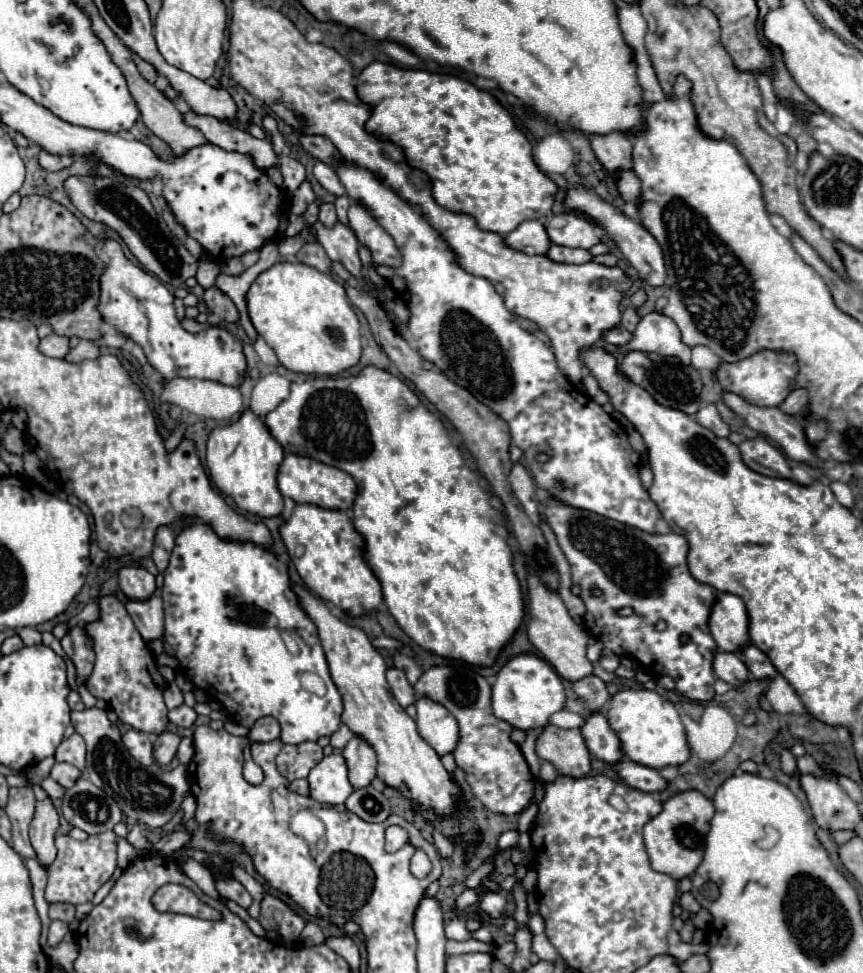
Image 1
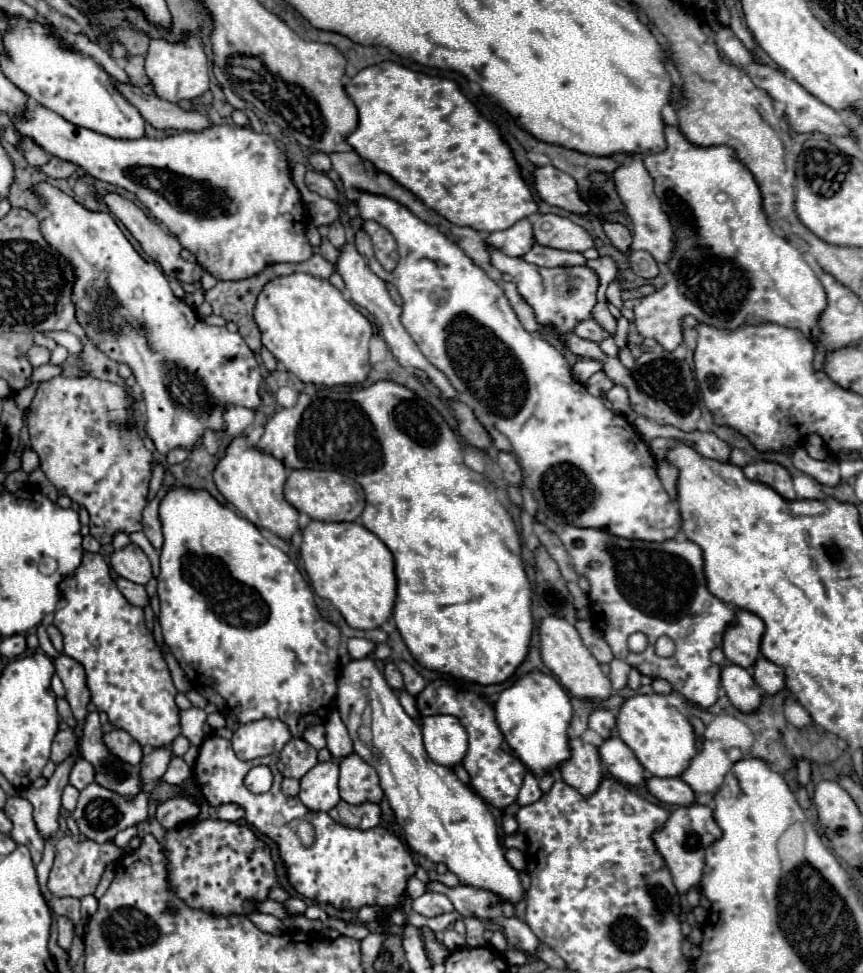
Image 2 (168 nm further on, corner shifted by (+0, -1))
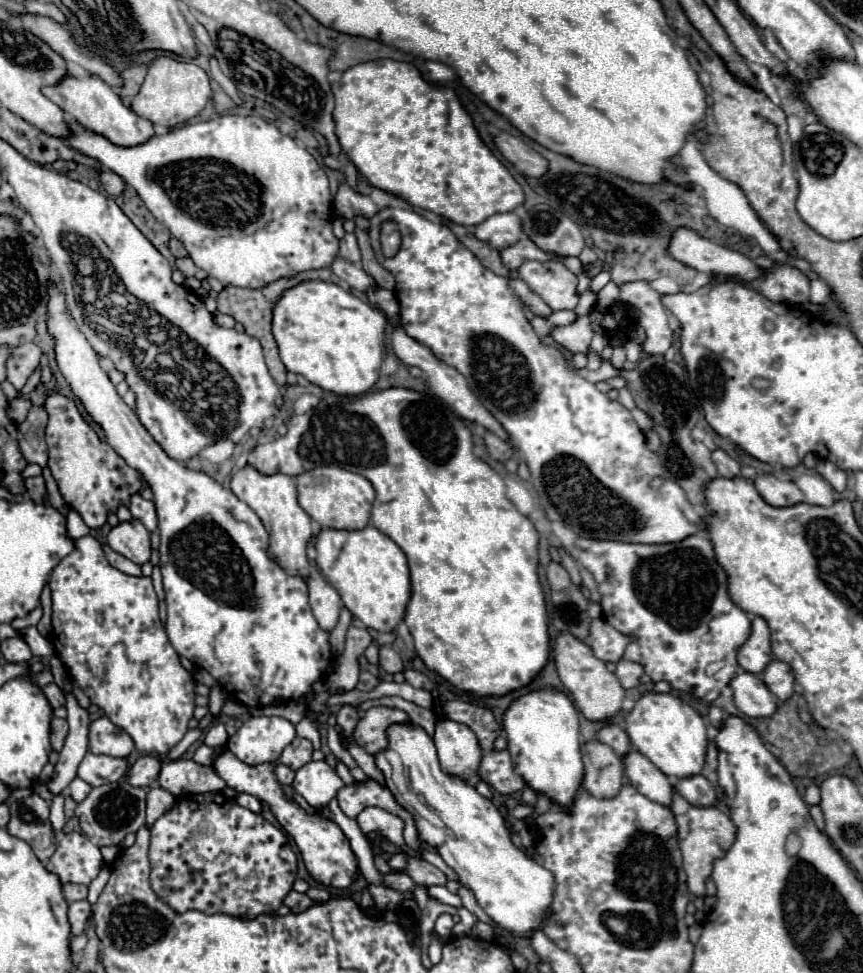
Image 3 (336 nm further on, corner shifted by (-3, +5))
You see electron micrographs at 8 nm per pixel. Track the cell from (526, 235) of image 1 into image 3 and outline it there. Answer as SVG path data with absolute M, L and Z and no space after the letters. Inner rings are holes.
M515 212L493 214L475 228L475 236L479 240L489 242L499 250L513 246L521 238L521 232L523 232L521 218Z

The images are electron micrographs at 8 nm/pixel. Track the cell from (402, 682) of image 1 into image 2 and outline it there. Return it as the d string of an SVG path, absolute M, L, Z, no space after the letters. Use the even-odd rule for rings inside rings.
M386 662L386 666L384 666L384 678L386 678L386 682L388 682L392 688L404 688L402 676L400 676L398 666L396 666L394 662Z

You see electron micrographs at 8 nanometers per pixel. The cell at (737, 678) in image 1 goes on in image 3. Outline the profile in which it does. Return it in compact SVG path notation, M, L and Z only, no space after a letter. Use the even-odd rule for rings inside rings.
M737 672L735 678L729 682L735 698L735 706L751 718L761 718L761 716L771 716L777 708L775 696L767 690L765 682L751 672Z

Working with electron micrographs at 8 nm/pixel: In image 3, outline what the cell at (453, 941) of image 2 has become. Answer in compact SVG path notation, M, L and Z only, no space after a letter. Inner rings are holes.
M441 914L439 918L437 918L437 922L435 922L435 932L439 934L439 936L451 936L451 930L453 930L453 926L455 926L455 922L453 922L453 918L451 918L451 914Z

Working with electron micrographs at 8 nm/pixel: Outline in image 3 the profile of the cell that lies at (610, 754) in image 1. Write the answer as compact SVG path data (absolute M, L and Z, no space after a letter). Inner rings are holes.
M631 750L623 756L623 766L625 766L627 780L643 796L651 798L653 802L665 804L665 806L671 804L671 796L673 796L671 780L649 758L645 758L637 750Z

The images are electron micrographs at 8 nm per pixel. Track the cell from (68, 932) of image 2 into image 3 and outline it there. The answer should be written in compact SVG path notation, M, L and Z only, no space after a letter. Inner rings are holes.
M87 900L69 904L69 924L71 924L71 934L73 936L77 936L77 934L83 932L85 920L87 920L89 912L91 912L91 904Z

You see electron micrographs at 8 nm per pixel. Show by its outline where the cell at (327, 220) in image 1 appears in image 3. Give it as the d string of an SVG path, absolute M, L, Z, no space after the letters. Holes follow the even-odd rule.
M345 234L339 240L339 254L343 254L343 258L347 258L349 262L359 262L361 260L361 254L359 254L359 248L357 248L357 240L355 240L353 234Z

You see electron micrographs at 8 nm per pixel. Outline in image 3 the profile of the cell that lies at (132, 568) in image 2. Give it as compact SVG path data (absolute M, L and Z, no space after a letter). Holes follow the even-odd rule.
M139 520L115 526L109 532L109 536L107 536L107 544L115 552L119 552L121 556L125 556L131 562L135 562L137 566L147 564L149 558L151 558L149 532L147 532L147 528Z

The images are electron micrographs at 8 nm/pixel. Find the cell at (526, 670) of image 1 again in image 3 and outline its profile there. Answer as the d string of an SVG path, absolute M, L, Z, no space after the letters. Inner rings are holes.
M541 688L531 690L519 698L515 698L509 708L503 714L503 728L507 734L507 750L511 752L515 772L523 776L527 786L531 786L535 792L547 794L553 802L559 802L561 806L569 806L575 798L575 794L581 788L583 780L583 760L579 752L579 716L575 704L569 700L569 696L561 690L553 688Z

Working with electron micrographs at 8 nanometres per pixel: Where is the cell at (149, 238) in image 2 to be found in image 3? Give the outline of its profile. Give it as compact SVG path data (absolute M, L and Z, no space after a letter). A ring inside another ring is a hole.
M185 256L185 258L177 258L175 264L177 264L177 268L183 272L183 276L187 276L187 278L189 278L189 276L195 276L197 280L207 278L207 274L205 274L201 268L197 268L195 262L193 262L189 256Z

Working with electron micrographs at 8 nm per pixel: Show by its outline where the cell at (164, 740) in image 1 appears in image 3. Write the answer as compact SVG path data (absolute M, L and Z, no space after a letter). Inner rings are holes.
M153 754L149 756L141 756L129 770L127 774L127 780L131 786L153 786L157 782L157 776L159 776L159 770L161 770L161 760Z

